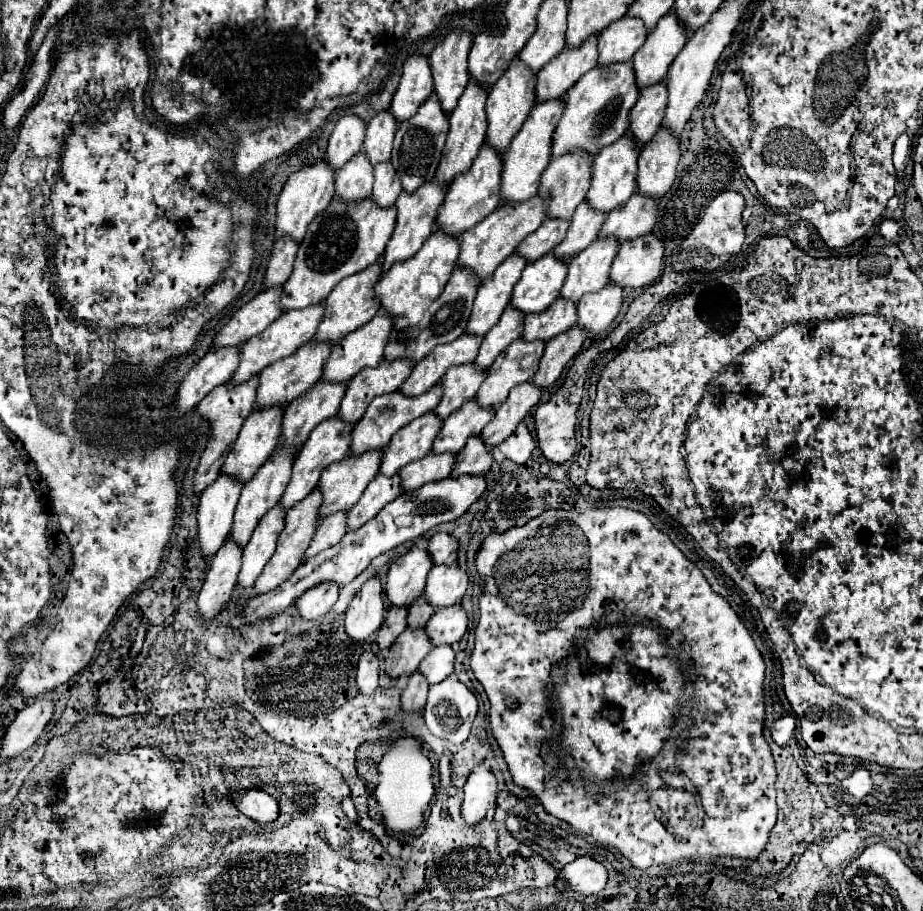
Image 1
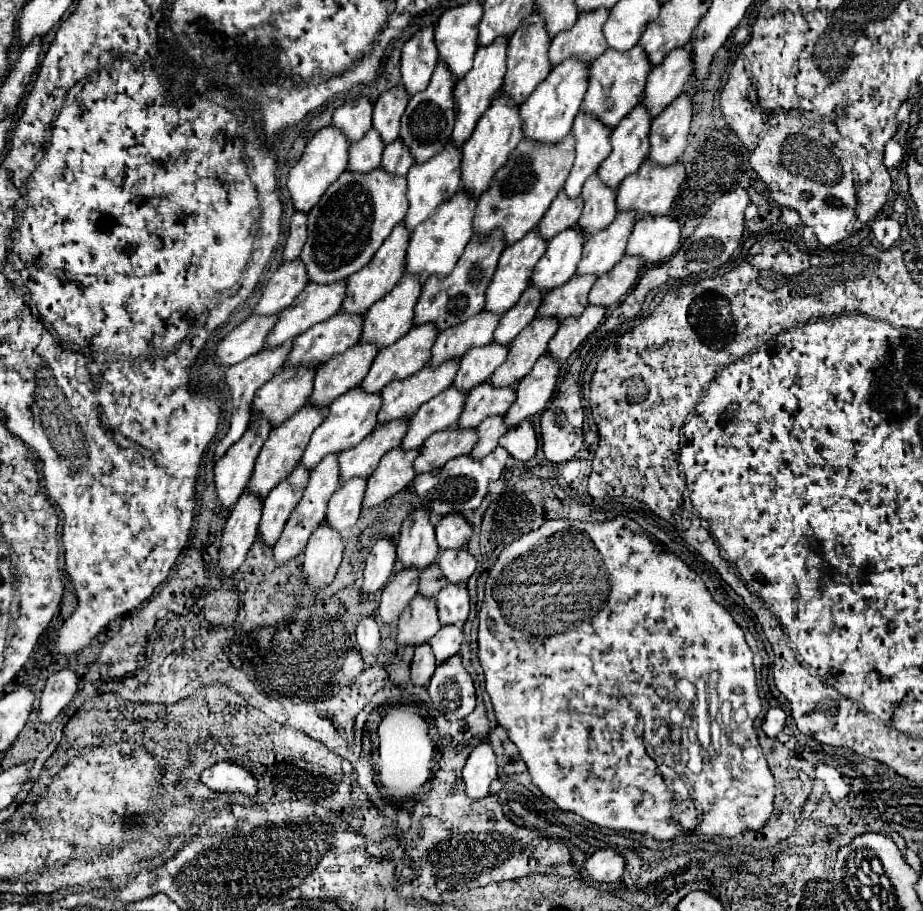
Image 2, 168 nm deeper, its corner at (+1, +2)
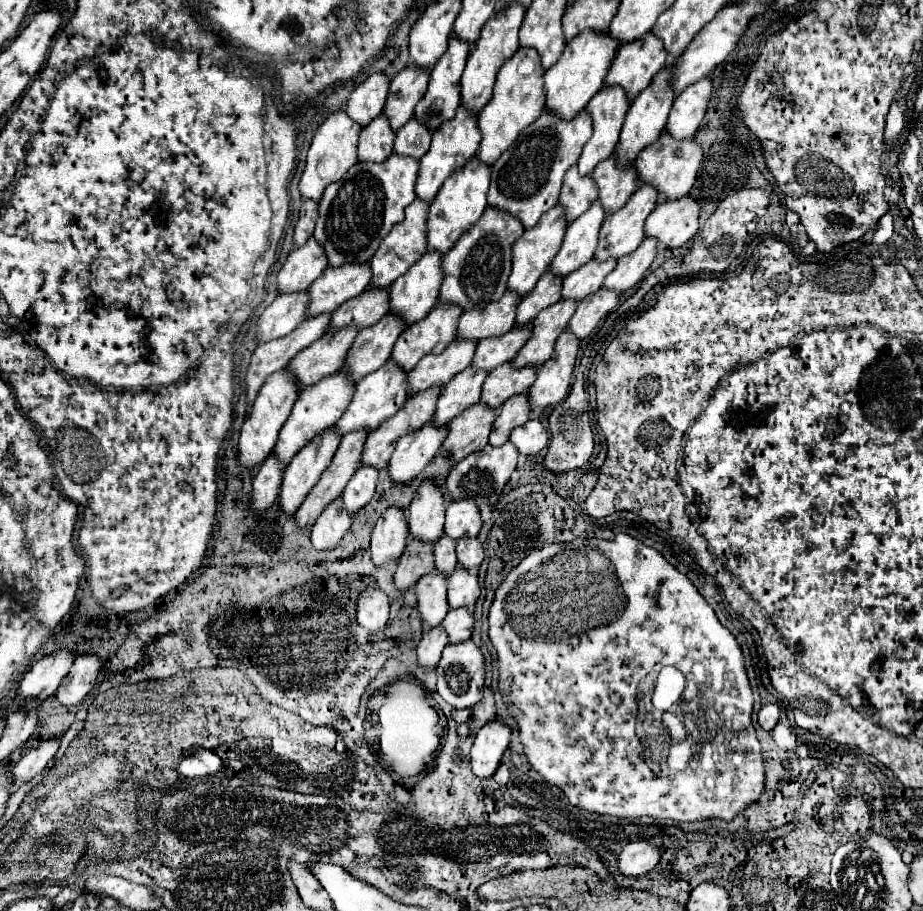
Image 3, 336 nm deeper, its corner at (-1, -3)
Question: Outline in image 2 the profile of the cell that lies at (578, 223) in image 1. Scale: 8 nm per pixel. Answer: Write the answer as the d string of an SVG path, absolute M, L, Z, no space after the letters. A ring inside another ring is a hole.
M598 173L590 175L582 187L584 197L584 211L578 219L584 237L590 237L592 233L598 233L600 229L606 229L612 219L616 217L616 189L604 185L598 177Z

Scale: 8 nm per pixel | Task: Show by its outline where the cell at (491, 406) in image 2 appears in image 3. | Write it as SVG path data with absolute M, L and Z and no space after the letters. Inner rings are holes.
M510 362L504 366L498 366L498 370L492 370L484 380L482 404L496 410L514 394L526 394L534 378L536 378L534 368L514 370Z

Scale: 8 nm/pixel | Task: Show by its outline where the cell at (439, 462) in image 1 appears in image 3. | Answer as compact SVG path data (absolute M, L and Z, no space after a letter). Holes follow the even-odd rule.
M478 402L448 424L448 434L442 448L448 450L450 464L464 460L468 454L478 452L488 444L488 434L496 416L498 410L490 410Z

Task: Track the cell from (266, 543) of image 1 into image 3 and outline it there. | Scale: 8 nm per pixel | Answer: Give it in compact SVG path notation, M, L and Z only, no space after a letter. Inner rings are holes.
M334 428L318 434L298 456L292 458L288 468L284 470L284 480L280 486L280 512L284 516L292 516L308 492L318 484L322 472L330 466L330 460L340 444L340 438L334 434Z

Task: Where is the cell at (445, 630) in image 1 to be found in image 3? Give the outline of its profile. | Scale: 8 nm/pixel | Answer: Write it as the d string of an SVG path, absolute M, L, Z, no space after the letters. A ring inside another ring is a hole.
M456 568L448 576L448 606L452 610L474 606L478 596L480 596L480 584L476 572Z

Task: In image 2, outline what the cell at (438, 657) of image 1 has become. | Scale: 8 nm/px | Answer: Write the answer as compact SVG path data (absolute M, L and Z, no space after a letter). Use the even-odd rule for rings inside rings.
M442 625L442 629L430 639L430 647L436 655L436 661L446 661L448 657L460 651L460 643L464 639L462 627L458 625Z

